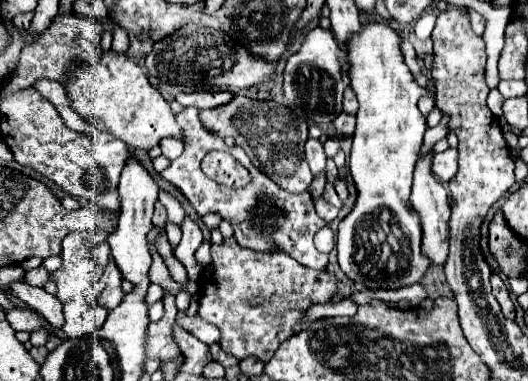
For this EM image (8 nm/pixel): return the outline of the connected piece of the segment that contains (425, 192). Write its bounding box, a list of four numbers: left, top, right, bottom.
[411,151,449,263]

